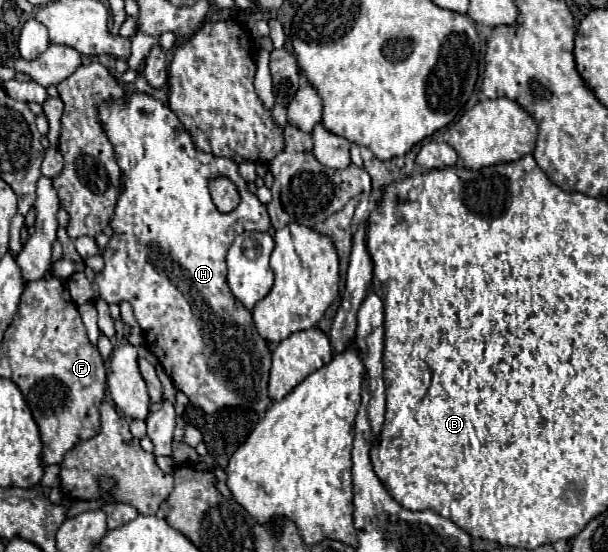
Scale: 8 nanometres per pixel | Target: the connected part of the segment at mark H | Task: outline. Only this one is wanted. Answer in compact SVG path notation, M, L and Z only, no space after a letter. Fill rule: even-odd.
M129 94L123 100L99 104L99 120L115 146L115 158L123 174L121 198L111 220L115 234L103 250L105 268L95 276L99 298L107 304L131 304L135 320L145 334L147 348L157 356L175 388L187 394L193 406L201 408L205 414L213 414L227 406L259 414L265 412L271 404L267 392L271 350L257 334L251 310L233 298L227 284L225 264L227 250L239 234L247 230L269 230L271 222L265 204L247 190L245 180L237 172L235 160L217 158L197 150L191 134L181 126L179 118L159 100L147 94ZM215 176L229 178L241 194L239 206L229 214L221 214L209 196L207 186Z

